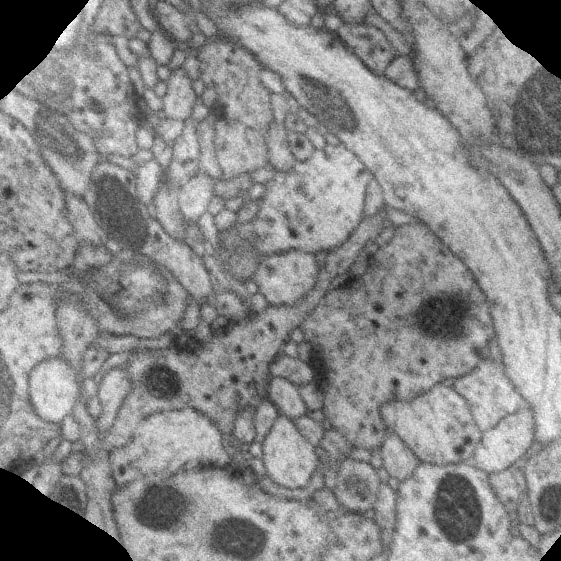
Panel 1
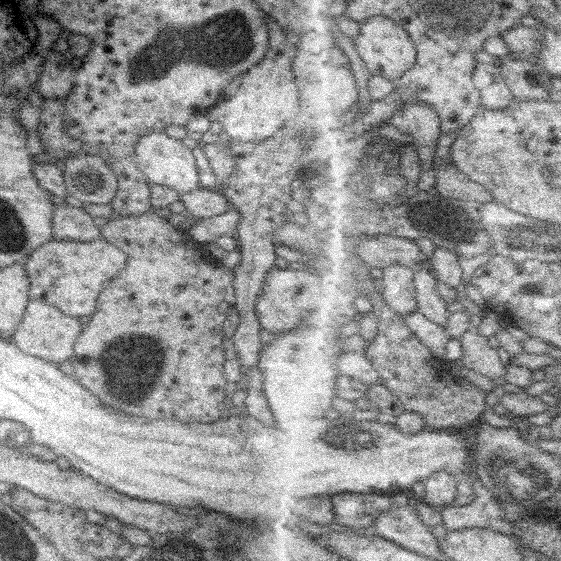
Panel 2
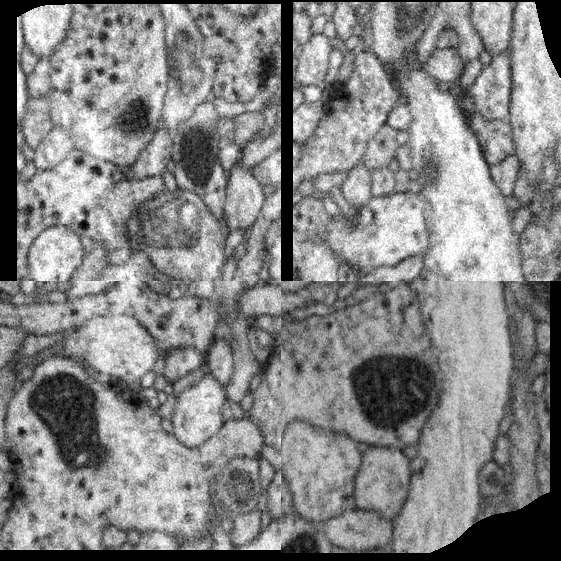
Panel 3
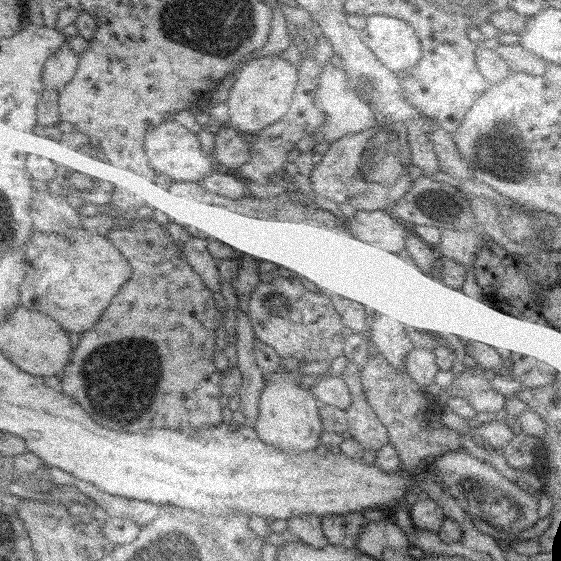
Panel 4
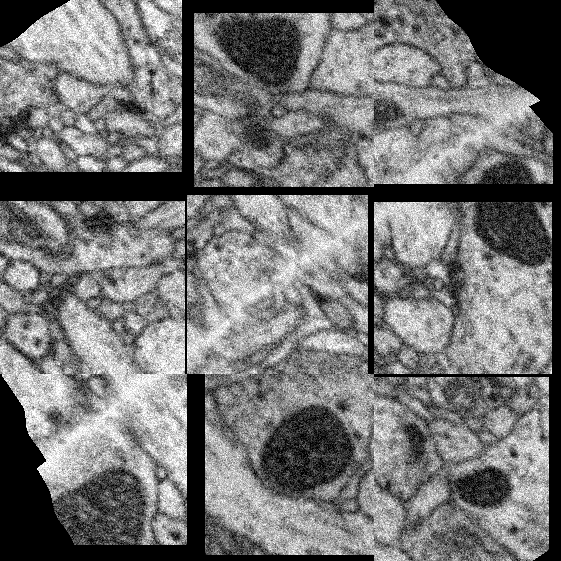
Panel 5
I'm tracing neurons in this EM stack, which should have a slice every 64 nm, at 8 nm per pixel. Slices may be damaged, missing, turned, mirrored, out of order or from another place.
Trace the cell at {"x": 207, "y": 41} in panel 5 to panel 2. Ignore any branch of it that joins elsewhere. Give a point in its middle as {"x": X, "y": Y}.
{"x": 540, "y": 157}

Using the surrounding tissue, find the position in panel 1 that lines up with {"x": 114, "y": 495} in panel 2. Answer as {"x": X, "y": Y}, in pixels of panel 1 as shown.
{"x": 539, "y": 227}

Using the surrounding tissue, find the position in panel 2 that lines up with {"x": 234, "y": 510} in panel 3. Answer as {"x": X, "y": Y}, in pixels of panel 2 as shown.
{"x": 65, "y": 169}

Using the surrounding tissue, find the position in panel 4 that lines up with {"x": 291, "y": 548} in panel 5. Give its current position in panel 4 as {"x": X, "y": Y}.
{"x": 49, "y": 447}

